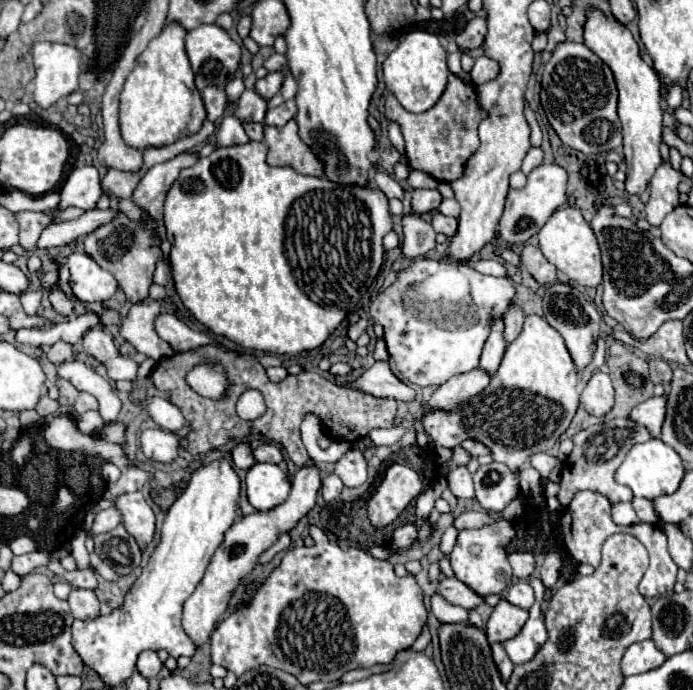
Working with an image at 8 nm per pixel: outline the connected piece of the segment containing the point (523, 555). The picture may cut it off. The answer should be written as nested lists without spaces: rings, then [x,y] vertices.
[[[513,552],[513,554],[509,554],[509,564],[513,568],[513,576],[517,576],[521,580],[531,576],[533,570],[535,570],[535,558],[529,552]]]

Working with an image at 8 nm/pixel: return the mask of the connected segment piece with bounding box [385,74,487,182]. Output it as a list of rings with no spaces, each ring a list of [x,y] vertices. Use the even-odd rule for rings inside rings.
[[[449,74],[447,88],[433,108],[421,114],[413,114],[407,112],[393,94],[389,94],[385,96],[385,118],[399,124],[405,138],[405,150],[413,168],[429,174],[435,180],[453,182],[463,176],[469,156],[473,156],[473,152],[477,152],[479,148],[477,126],[481,120],[487,118],[487,112],[479,104],[475,86],[455,74]]]

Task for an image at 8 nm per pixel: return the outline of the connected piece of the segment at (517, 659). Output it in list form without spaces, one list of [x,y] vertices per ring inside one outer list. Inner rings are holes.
[[[535,576],[529,582],[531,582],[531,586],[535,590],[537,602],[529,608],[529,620],[525,622],[525,626],[521,628],[521,632],[515,638],[503,642],[503,648],[509,654],[509,658],[511,658],[513,664],[525,664],[525,662],[529,662],[535,656],[535,652],[539,650],[539,646],[543,646],[545,640],[547,640],[547,630],[545,630],[543,614],[539,610],[545,588],[543,588],[541,580],[535,578]]]

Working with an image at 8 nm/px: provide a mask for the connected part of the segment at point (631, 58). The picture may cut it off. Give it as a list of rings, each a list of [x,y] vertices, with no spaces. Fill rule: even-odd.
[[[589,10],[589,18],[585,22],[585,46],[595,52],[615,74],[617,90],[619,90],[619,118],[623,124],[623,154],[627,164],[627,180],[625,192],[629,196],[641,196],[647,188],[653,172],[663,164],[659,146],[661,146],[661,118],[663,110],[659,104],[659,78],[651,66],[647,66],[639,58],[639,46],[631,32],[619,24],[615,18],[607,18],[599,10]]]

